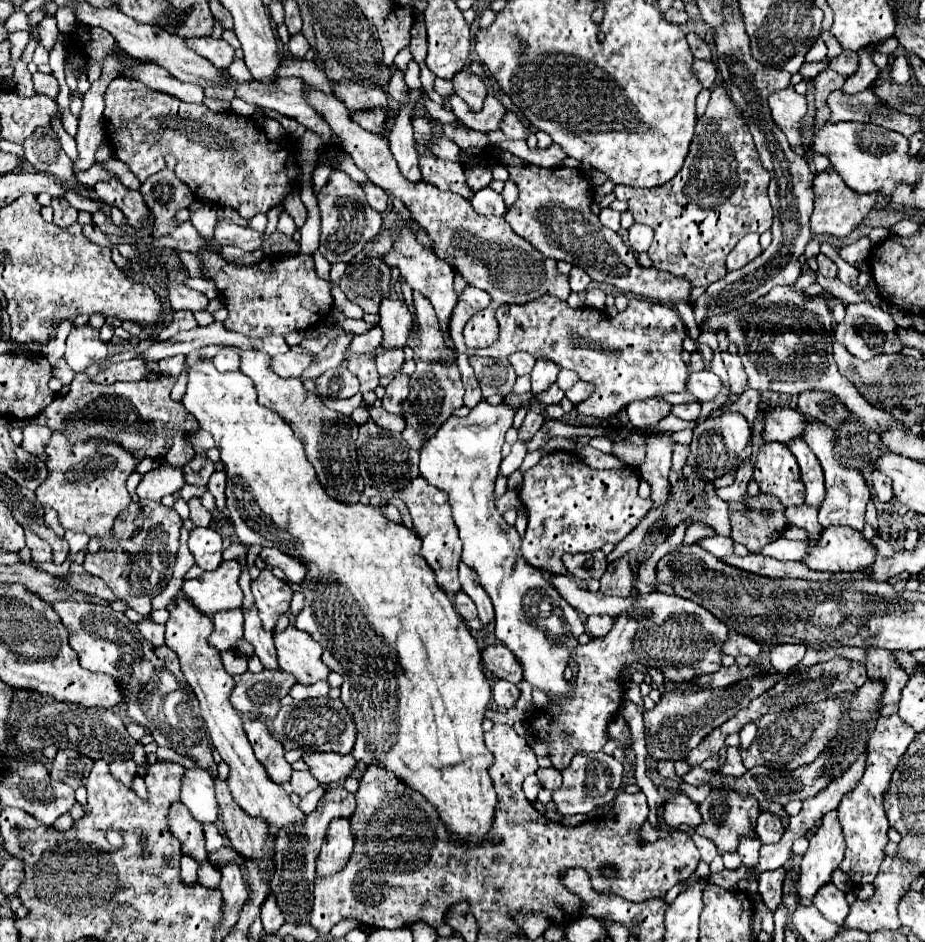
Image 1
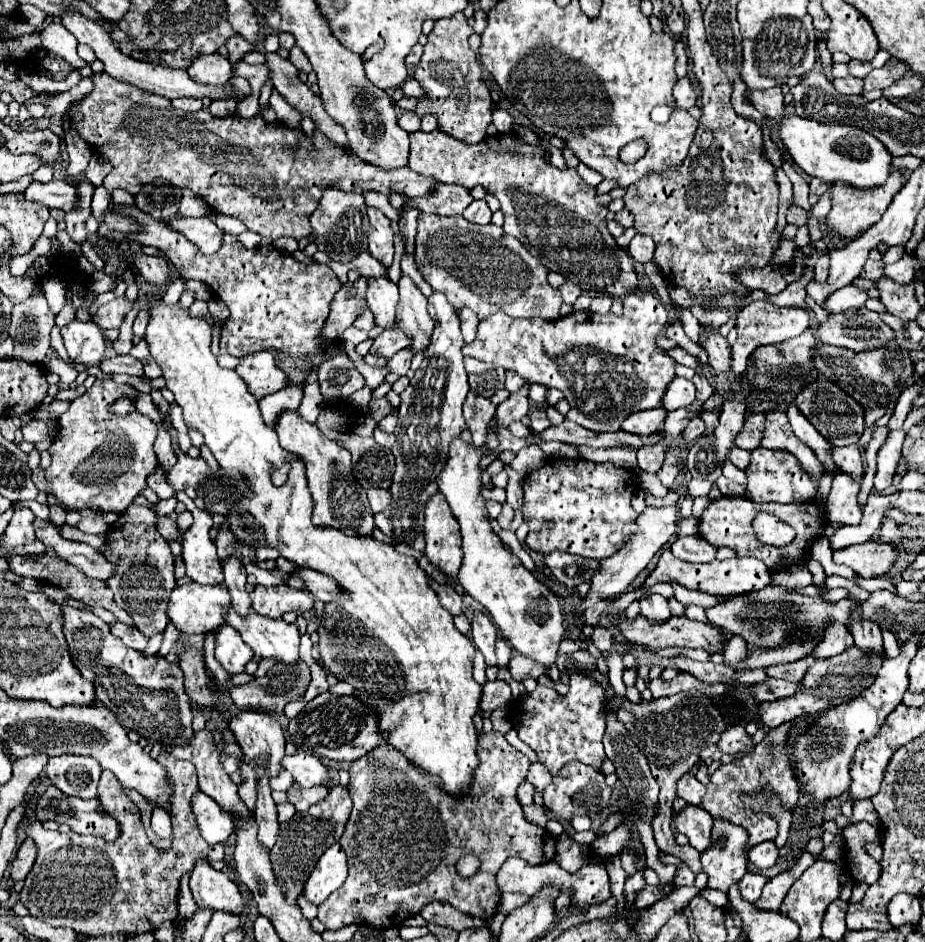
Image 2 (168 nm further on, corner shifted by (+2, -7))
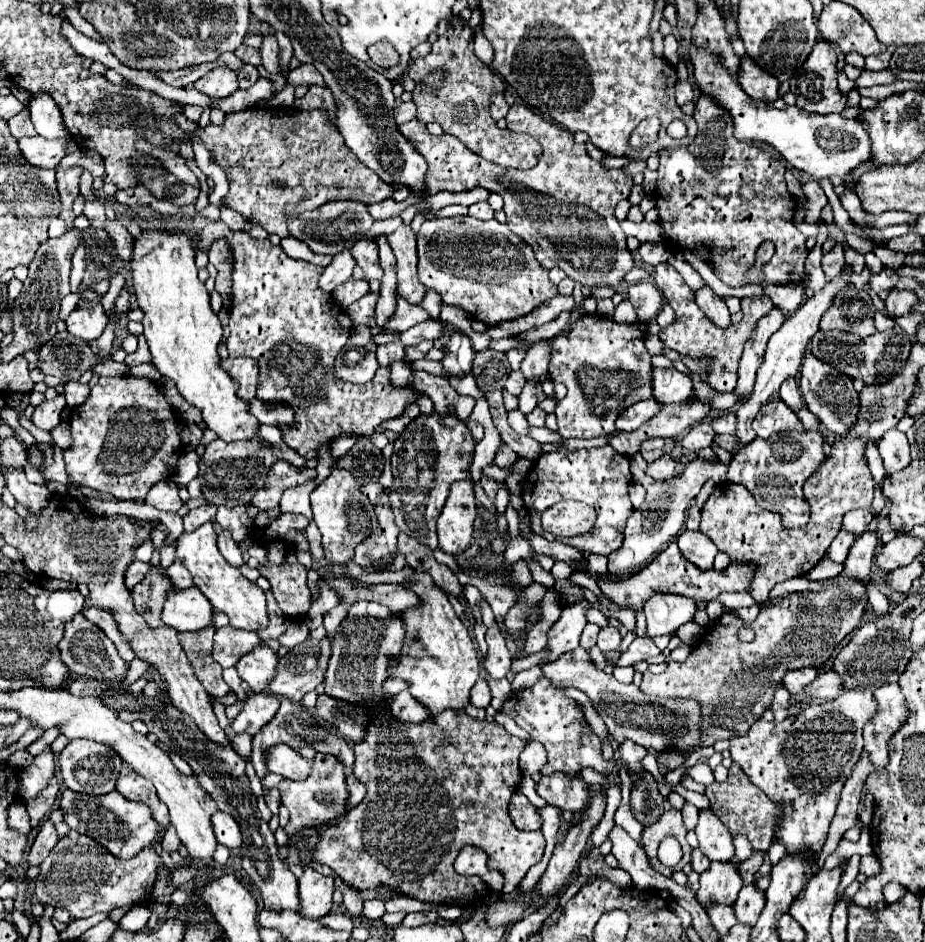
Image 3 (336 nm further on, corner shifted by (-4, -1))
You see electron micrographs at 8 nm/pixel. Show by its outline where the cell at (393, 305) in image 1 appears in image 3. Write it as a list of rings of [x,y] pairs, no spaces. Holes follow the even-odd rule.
[[[362,239],[356,241],[352,255],[356,259],[356,263],[362,267],[364,271],[364,279],[366,281],[374,281],[374,279],[382,279],[384,271],[380,267],[380,259],[378,259],[378,245],[372,239]]]

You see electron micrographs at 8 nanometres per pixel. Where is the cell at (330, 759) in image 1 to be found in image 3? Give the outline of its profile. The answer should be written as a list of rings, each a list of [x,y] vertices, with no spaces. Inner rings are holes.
[[[276,745],[276,749],[270,749],[268,753],[268,771],[280,773],[288,779],[306,779],[312,773],[314,761],[302,757],[296,749],[288,745]]]

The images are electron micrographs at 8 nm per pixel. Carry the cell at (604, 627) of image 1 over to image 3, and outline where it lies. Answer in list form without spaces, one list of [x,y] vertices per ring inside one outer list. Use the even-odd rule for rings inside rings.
[[[604,627],[604,629],[600,629],[600,633],[598,633],[598,649],[602,651],[602,653],[608,653],[608,651],[616,651],[618,649],[618,645],[620,645],[620,641],[622,641],[622,637],[620,637],[620,633],[618,633],[618,629],[614,629],[614,627]]]

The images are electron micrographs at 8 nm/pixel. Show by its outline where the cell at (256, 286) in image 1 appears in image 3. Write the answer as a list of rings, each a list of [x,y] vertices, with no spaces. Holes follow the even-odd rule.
[[[222,219],[212,221],[198,235],[196,249],[210,251],[212,243],[224,237],[232,251],[232,309],[230,309],[230,339],[226,343],[230,357],[252,357],[258,361],[262,369],[262,387],[256,397],[264,401],[278,401],[294,407],[296,423],[294,429],[284,431],[284,443],[294,447],[302,457],[314,459],[316,449],[324,441],[332,441],[340,435],[372,435],[374,427],[382,421],[402,415],[404,407],[416,399],[416,395],[408,387],[392,387],[390,385],[390,369],[378,369],[376,377],[366,385],[352,385],[336,379],[334,375],[334,359],[336,353],[348,343],[348,331],[352,331],[352,321],[344,311],[334,305],[332,295],[322,291],[318,279],[322,275],[322,265],[314,265],[310,261],[292,259],[278,245],[272,245],[268,239],[252,239],[244,231],[232,231]]]

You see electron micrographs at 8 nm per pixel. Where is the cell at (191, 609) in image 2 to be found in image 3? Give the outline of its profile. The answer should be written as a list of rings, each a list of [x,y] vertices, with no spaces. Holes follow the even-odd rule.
[[[196,585],[188,589],[170,589],[162,611],[162,621],[168,627],[176,631],[200,631],[212,623],[212,617],[212,603]]]

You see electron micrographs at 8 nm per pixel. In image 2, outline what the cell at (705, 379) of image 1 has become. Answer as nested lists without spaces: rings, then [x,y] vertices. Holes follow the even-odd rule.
[[[676,377],[668,385],[668,391],[664,393],[662,407],[666,411],[676,411],[680,407],[688,407],[694,401],[694,393],[696,393],[696,387],[694,387],[692,381],[682,379],[682,377]]]

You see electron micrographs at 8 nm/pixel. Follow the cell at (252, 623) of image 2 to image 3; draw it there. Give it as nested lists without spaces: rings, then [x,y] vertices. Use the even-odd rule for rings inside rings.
[[[204,523],[192,533],[182,533],[178,537],[176,557],[184,561],[184,567],[192,573],[194,585],[210,599],[216,611],[224,611],[230,619],[232,627],[244,631],[262,631],[268,627],[268,613],[266,613],[266,597],[256,583],[250,583],[246,577],[240,575],[238,569],[230,567],[226,559],[220,555],[216,545],[216,533],[212,523]]]

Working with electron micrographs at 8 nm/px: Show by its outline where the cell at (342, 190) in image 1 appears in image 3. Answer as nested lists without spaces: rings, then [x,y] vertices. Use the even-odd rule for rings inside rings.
[[[330,201],[316,211],[302,213],[290,221],[290,235],[304,241],[314,253],[330,253],[338,255],[342,251],[350,251],[352,245],[366,237],[370,227],[374,225],[372,215],[368,213],[368,205],[360,201]]]

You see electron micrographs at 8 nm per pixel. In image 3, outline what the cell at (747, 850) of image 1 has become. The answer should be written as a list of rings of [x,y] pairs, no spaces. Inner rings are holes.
[[[754,883],[744,885],[738,893],[736,903],[734,903],[738,923],[754,925],[764,909],[764,905],[766,905],[766,893],[762,889],[758,889]]]

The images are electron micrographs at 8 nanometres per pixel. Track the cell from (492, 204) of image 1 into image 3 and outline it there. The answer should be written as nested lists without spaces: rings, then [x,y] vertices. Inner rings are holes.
[[[478,201],[478,203],[474,203],[474,205],[468,207],[468,215],[486,221],[486,219],[494,217],[494,211],[492,211],[492,207],[490,207],[488,201]]]

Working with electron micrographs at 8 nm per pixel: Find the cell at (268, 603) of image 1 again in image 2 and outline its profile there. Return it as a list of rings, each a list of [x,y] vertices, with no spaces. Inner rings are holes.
[[[286,583],[274,587],[256,585],[256,591],[250,595],[250,599],[252,599],[252,607],[260,615],[268,615],[272,619],[282,619],[286,611],[304,613],[314,607],[314,599],[310,593],[296,591]]]

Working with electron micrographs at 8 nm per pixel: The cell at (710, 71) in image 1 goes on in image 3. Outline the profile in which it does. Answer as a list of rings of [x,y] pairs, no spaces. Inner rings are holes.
[[[690,79],[678,81],[678,85],[676,85],[676,103],[684,105],[684,103],[690,103],[692,99],[694,99],[694,87],[692,87]]]

